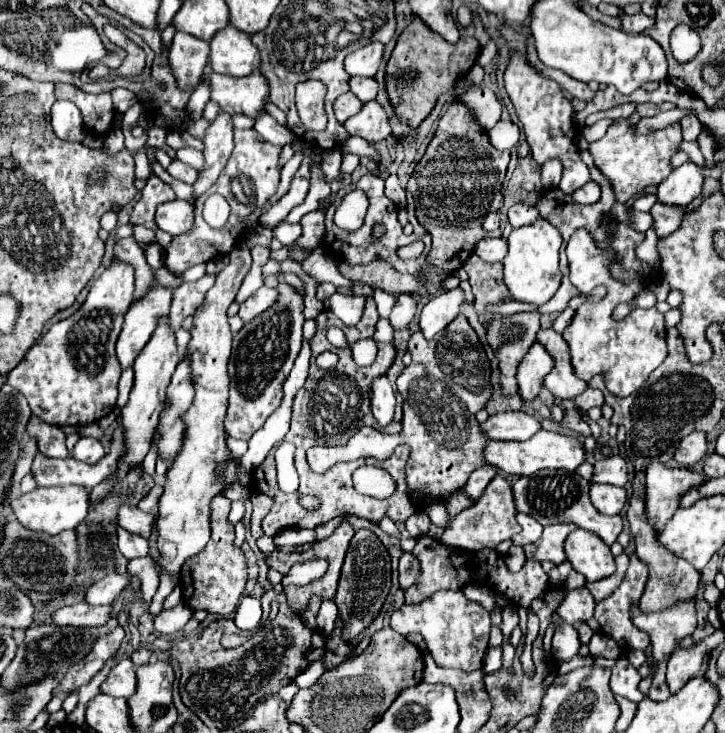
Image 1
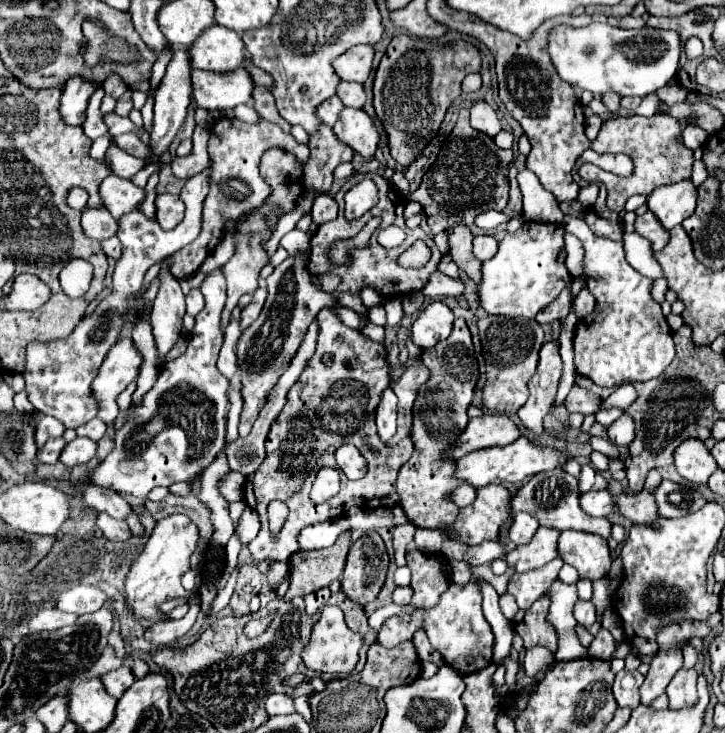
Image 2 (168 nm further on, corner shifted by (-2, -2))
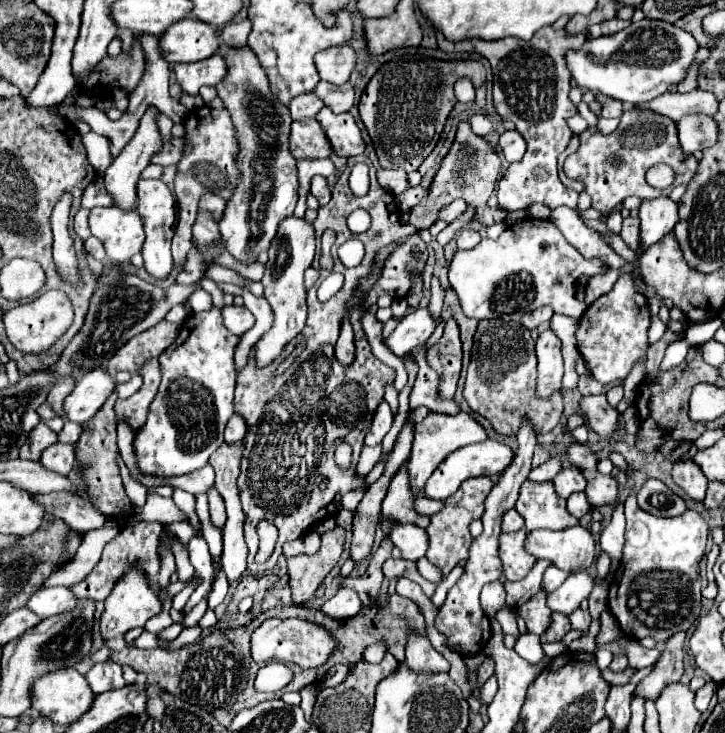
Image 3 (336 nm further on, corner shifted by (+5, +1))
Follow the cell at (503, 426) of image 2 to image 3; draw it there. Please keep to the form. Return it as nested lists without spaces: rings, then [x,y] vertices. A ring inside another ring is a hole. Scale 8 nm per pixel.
[[[458,412],[456,416],[446,416],[446,414],[428,414],[420,424],[416,424],[416,436],[414,436],[414,446],[412,446],[412,454],[408,458],[408,476],[410,476],[410,486],[414,490],[414,496],[418,496],[424,490],[426,480],[430,478],[430,474],[438,468],[438,464],[452,454],[454,450],[468,446],[468,444],[476,444],[476,442],[484,442],[486,440],[486,432],[484,428],[466,412]]]

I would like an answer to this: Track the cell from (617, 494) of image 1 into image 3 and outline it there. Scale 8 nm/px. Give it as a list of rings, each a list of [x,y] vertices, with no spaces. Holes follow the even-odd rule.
[[[584,492],[572,494],[572,496],[566,500],[566,508],[568,508],[568,512],[570,512],[572,516],[576,516],[576,518],[582,518],[584,514],[588,514],[588,512],[590,512],[590,504],[588,504],[586,494],[584,494]]]

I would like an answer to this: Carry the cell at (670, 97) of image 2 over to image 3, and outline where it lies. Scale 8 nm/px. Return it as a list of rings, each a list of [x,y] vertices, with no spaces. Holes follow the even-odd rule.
[[[697,63],[690,68],[686,78],[677,86],[677,91],[680,93],[687,93],[695,90],[698,87],[697,76],[701,63]]]

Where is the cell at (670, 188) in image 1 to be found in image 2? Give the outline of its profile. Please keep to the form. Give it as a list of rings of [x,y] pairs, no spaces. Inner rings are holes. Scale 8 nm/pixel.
[[[691,179],[679,181],[675,185],[663,185],[647,197],[647,207],[659,217],[665,229],[681,225],[695,211],[697,187]]]

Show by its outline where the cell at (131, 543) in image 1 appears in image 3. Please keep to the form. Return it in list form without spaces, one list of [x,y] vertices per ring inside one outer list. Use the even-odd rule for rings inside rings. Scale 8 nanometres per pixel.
[[[32,494],[32,498],[36,498],[36,502],[40,502],[48,514],[64,520],[72,530],[82,534],[104,526],[108,520],[108,516],[76,494]]]

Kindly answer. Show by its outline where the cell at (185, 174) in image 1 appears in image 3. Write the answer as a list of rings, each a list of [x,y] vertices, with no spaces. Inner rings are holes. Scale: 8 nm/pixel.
[[[178,138],[178,140],[168,140],[164,142],[164,146],[150,158],[152,164],[160,164],[160,166],[172,166],[172,164],[178,164],[180,156],[182,156],[182,150],[184,150],[184,140]]]

